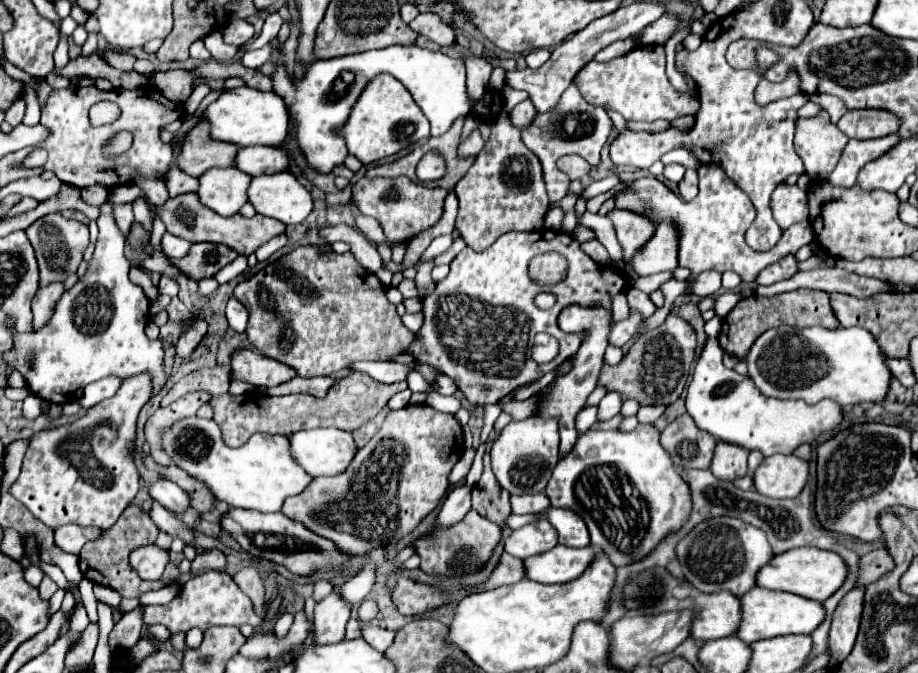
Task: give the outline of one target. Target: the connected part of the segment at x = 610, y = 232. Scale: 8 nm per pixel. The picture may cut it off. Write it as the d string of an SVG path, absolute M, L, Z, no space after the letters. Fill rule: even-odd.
M584 212L580 224L596 230L598 240L604 244L612 261L622 260L622 248L615 239L615 231L612 222L607 216L598 216L592 212Z

